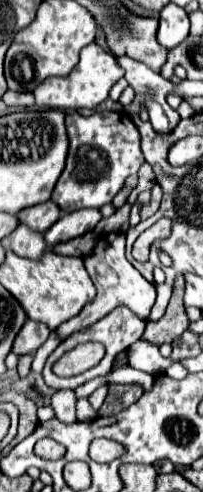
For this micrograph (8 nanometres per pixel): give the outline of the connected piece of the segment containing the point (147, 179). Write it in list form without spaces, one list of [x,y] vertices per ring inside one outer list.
[[[143,164],[143,166],[139,168],[139,184],[131,190],[131,194],[129,194],[129,198],[127,198],[127,204],[133,206],[133,204],[137,202],[137,196],[139,196],[141,192],[145,192],[145,190],[151,190],[153,184],[155,184],[155,174],[153,174],[153,170],[151,170],[149,164]]]

